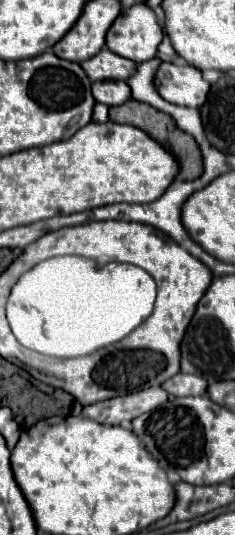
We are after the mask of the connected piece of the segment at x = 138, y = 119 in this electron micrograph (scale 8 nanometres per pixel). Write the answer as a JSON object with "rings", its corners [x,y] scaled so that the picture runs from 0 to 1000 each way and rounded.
{"rings":[[[545,187],[519,198],[477,198],[460,213],[468,213],[468,224],[477,228],[562,232],[579,239],[604,239],[638,258],[664,258],[689,269],[689,277],[723,280],[723,288],[749,295],[749,303],[766,310],[757,336],[817,336],[817,333],[843,333],[851,329],[851,321],[860,321],[860,299],[851,299],[843,269],[826,265],[826,258],[809,250],[774,247],[715,213],[698,213],[698,209],[681,209],[681,206],[664,206],[664,202],[630,198],[630,194],[604,194],[587,187]]]}

